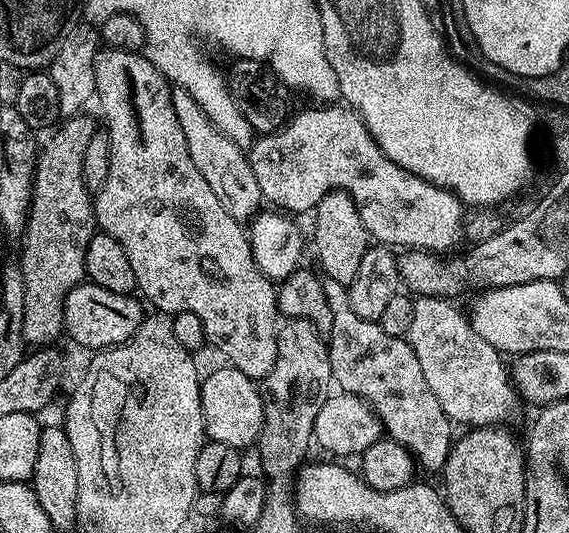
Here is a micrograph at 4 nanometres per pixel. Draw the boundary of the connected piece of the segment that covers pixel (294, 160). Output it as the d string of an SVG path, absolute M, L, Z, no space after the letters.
M319 103L314 107L316 109L301 110L282 128L254 138L249 156L263 201L272 201L276 210L286 211L291 215L310 214L327 193L343 189L353 199L353 203L357 203L357 211L361 215L361 223L365 223L368 238L392 247L402 247L404 250L430 249L432 253L440 255L454 250L451 248L463 237L465 220L465 206L459 196L393 163L393 159L389 159L383 154L381 147L377 147L373 135L369 135L359 114L346 104Z

